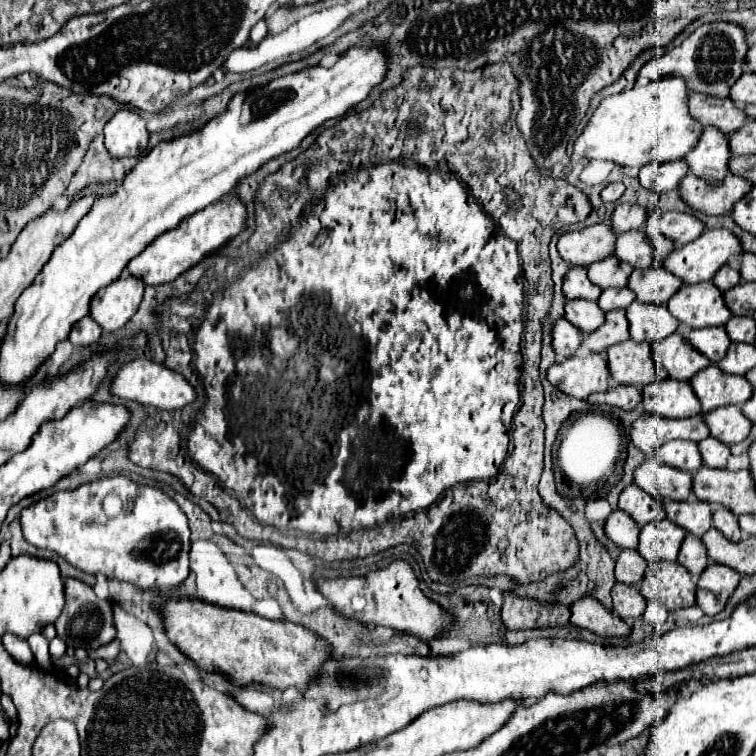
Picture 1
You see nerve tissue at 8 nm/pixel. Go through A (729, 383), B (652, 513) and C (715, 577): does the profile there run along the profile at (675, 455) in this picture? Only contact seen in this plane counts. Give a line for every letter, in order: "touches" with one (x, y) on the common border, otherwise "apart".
A: apart
B: apart
C: apart

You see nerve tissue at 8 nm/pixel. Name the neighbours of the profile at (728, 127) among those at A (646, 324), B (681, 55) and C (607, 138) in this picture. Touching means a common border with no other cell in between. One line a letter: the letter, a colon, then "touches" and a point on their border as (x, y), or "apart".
A: apart
B: touches (709, 94)
C: touches (690, 112)

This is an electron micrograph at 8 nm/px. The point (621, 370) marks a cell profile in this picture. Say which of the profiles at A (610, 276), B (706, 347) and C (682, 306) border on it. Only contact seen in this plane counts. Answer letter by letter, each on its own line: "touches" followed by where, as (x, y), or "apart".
A: apart
B: apart
C: apart

